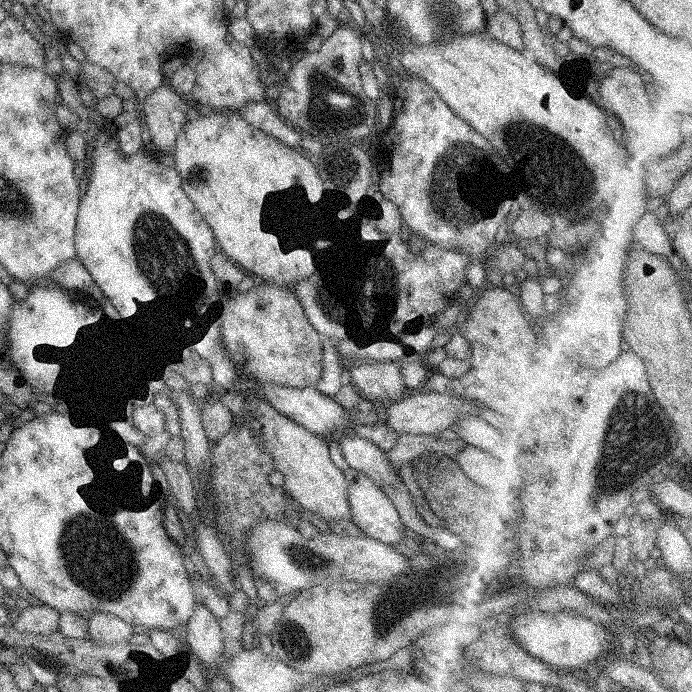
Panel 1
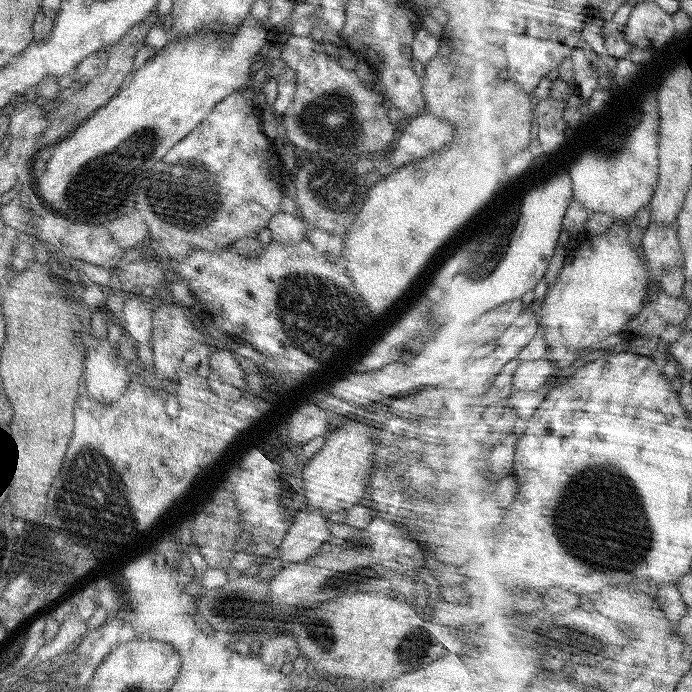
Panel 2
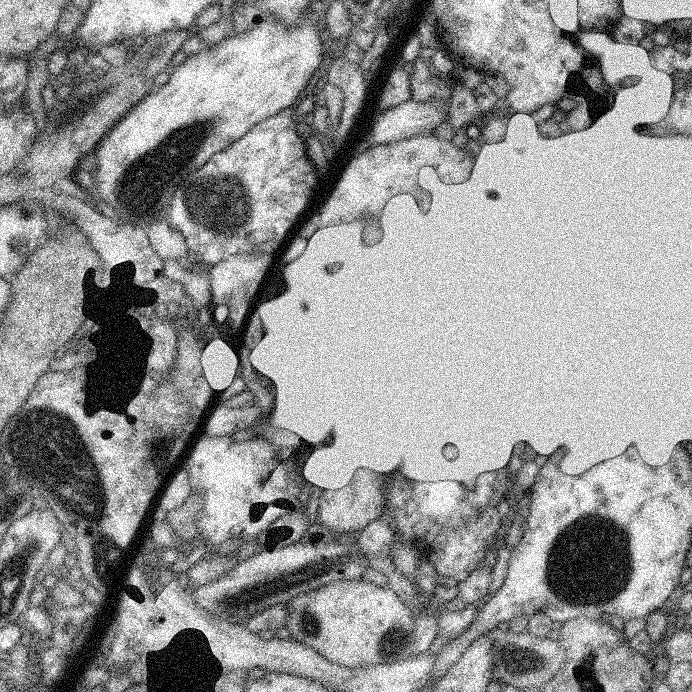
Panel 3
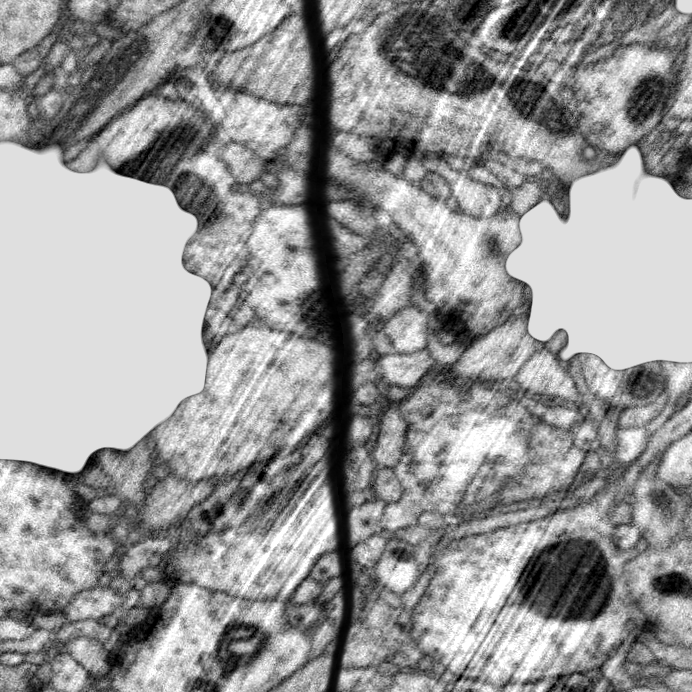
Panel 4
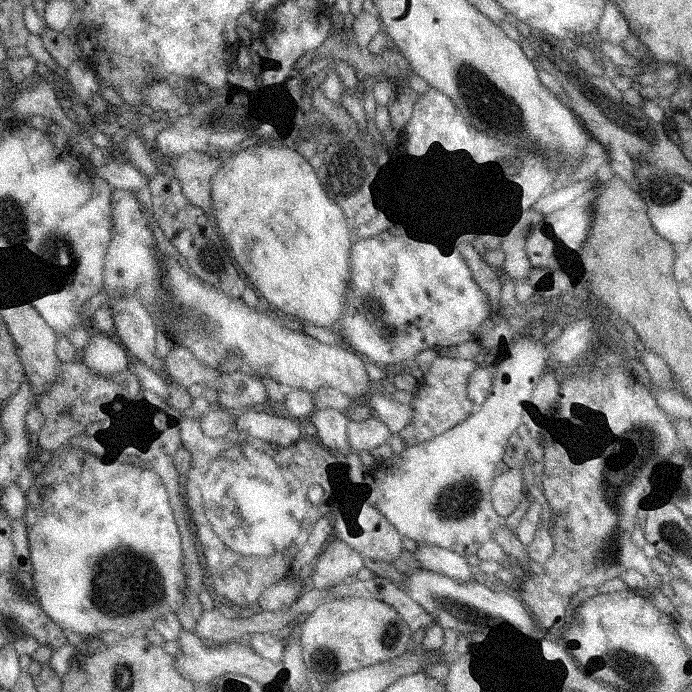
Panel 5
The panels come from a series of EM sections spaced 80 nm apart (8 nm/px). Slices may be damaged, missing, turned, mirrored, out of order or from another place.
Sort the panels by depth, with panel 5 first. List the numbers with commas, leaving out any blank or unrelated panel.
5, 4, 3, 2, 1

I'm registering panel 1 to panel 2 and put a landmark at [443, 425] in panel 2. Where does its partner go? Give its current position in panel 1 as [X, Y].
[229, 435]

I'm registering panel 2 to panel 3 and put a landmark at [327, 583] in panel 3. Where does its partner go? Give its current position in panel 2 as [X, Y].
[336, 600]

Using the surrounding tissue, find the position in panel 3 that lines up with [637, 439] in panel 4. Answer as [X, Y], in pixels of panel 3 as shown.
[442, 635]

